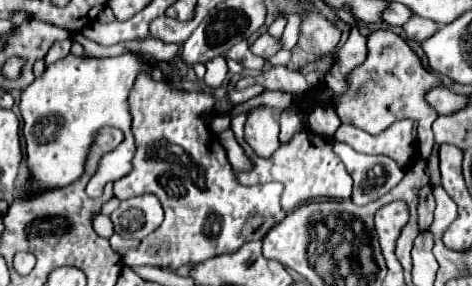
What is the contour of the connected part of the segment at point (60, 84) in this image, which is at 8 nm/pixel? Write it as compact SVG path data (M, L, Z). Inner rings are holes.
M126 53L122 57L76 57L66 55L64 59L46 67L44 75L38 77L30 87L22 91L20 113L22 113L22 135L26 139L26 165L30 171L30 191L28 195L42 193L44 189L62 189L84 173L88 151L96 139L98 129L110 125L124 131L124 141L114 153L108 153L100 161L96 177L92 177L86 186L89 197L102 195L102 189L108 182L116 181L129 174L134 159L134 137L130 129L130 105L128 95L138 79L138 73L150 73L152 65L148 55Z

